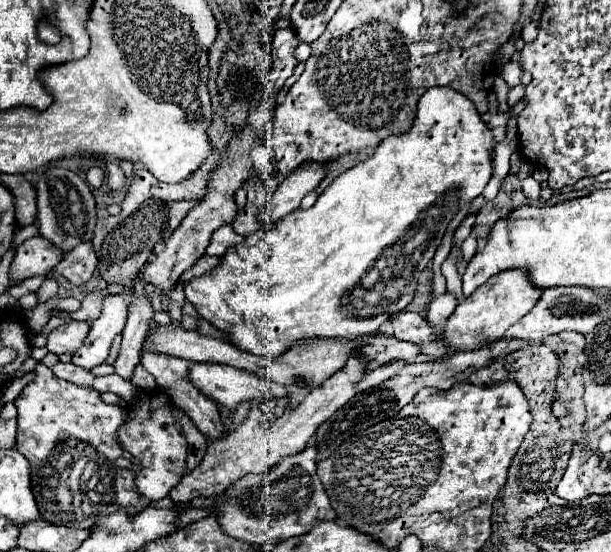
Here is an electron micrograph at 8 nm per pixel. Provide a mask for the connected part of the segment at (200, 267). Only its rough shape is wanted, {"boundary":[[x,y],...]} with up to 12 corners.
{"boundary":[[203,255],[182,274],[179,284],[184,286],[193,278],[210,272],[219,257]]}

